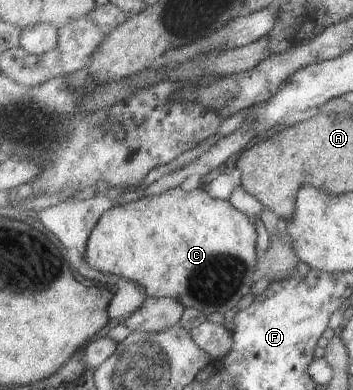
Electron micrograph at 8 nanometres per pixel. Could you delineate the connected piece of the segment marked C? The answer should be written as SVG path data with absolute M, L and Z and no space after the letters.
M176 186L157 196L144 196L106 210L91 231L85 255L94 269L135 281L147 296L171 297L186 308L196 308L206 315L214 311L225 314L235 309L259 279L256 241L256 224L230 200L216 199L202 188L190 191Z

